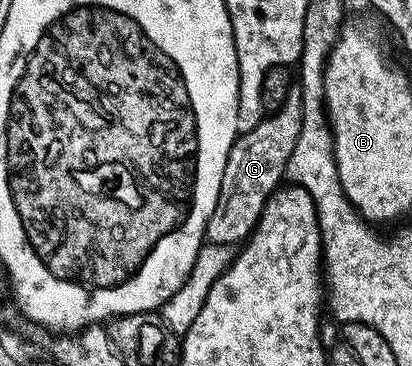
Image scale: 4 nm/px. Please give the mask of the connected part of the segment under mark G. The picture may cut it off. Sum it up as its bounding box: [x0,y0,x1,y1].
[205,87,302,247]

